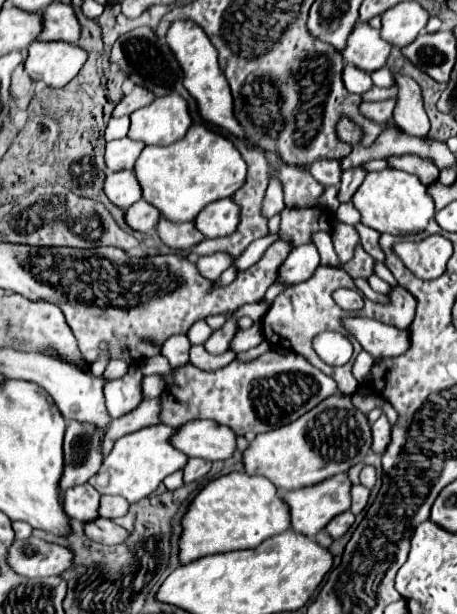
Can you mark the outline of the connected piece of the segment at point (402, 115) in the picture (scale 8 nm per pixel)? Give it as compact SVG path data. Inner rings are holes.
M402 73L394 75L398 87L398 105L394 109L394 121L404 133L428 133L428 115L424 111L420 85Z

